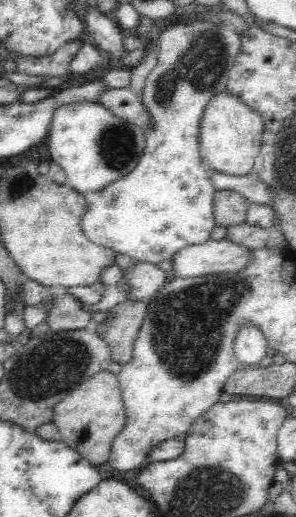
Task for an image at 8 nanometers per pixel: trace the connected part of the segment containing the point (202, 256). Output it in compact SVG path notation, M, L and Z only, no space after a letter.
M210 238L204 243L183 247L170 257L170 261L172 269L168 274L171 279L199 278L201 275L240 271L250 263L250 249L226 238Z

